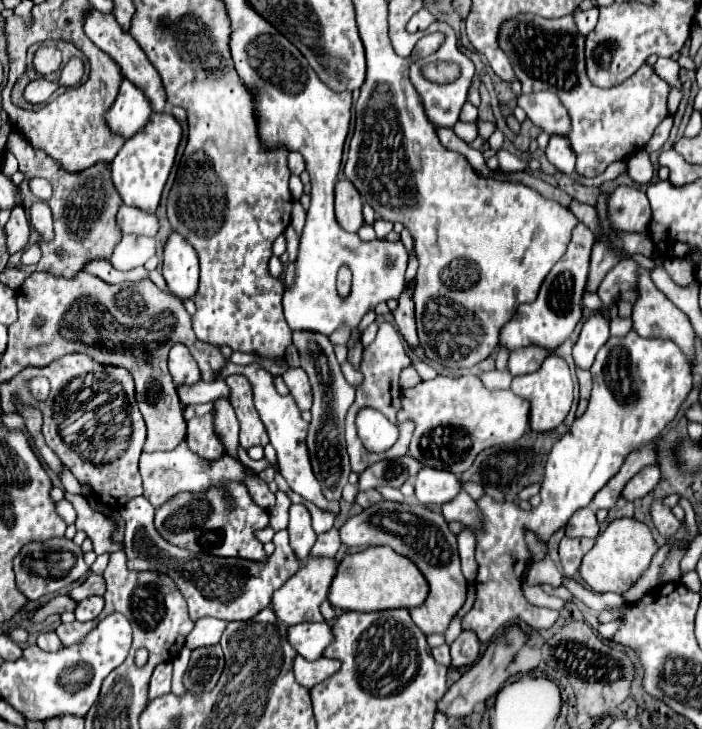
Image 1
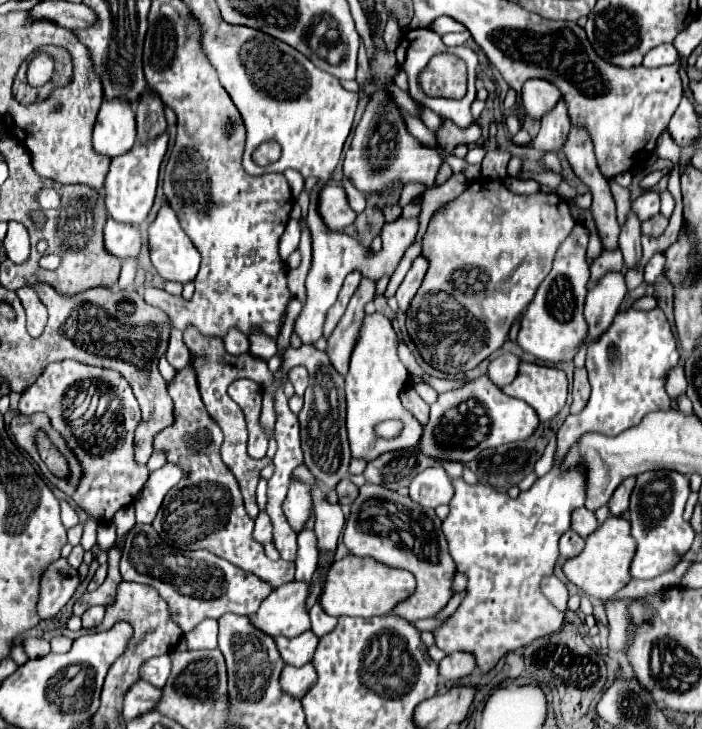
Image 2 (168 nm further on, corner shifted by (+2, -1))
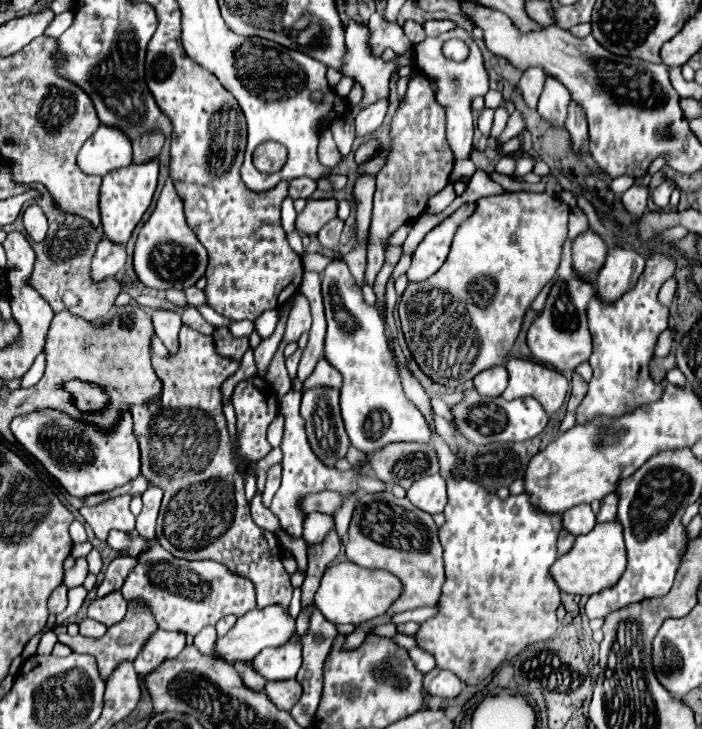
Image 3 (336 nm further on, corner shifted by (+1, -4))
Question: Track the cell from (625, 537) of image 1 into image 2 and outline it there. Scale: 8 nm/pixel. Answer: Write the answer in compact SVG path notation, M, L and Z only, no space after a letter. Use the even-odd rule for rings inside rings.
M610 516L596 532L586 538L584 550L564 562L562 570L566 578L576 584L586 596L610 600L618 590L622 590L632 578L628 578L628 566L632 564L632 554L636 554L636 540L630 534L628 520L622 516Z

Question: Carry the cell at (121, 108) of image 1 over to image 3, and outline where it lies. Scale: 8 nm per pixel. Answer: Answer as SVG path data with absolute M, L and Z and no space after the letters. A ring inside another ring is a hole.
M101 125L81 147L77 163L83 173L103 177L113 169L131 165L131 143L119 129Z

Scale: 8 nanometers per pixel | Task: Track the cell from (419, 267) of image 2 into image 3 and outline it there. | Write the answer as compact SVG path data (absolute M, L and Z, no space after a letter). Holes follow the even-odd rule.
M465 203L451 217L447 217L443 223L439 223L435 229L431 229L425 235L425 239L419 243L419 247L413 253L413 263L407 271L409 281L423 281L431 277L445 263L457 227L465 219L469 219L473 211L475 211L475 203Z

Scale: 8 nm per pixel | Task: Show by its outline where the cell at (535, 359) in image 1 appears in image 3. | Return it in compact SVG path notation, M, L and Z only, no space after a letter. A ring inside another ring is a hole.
M503 365L485 369L483 373L479 373L473 379L473 385L475 385L477 393L481 393L481 395L489 395L489 397L501 395L507 387L507 371Z

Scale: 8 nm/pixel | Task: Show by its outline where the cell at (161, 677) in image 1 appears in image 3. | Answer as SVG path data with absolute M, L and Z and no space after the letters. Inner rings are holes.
M157 629L157 633L153 633L153 637L149 637L149 641L145 641L141 653L133 661L137 675L145 677L159 663L163 663L165 659L181 653L183 647L185 647L185 633Z

